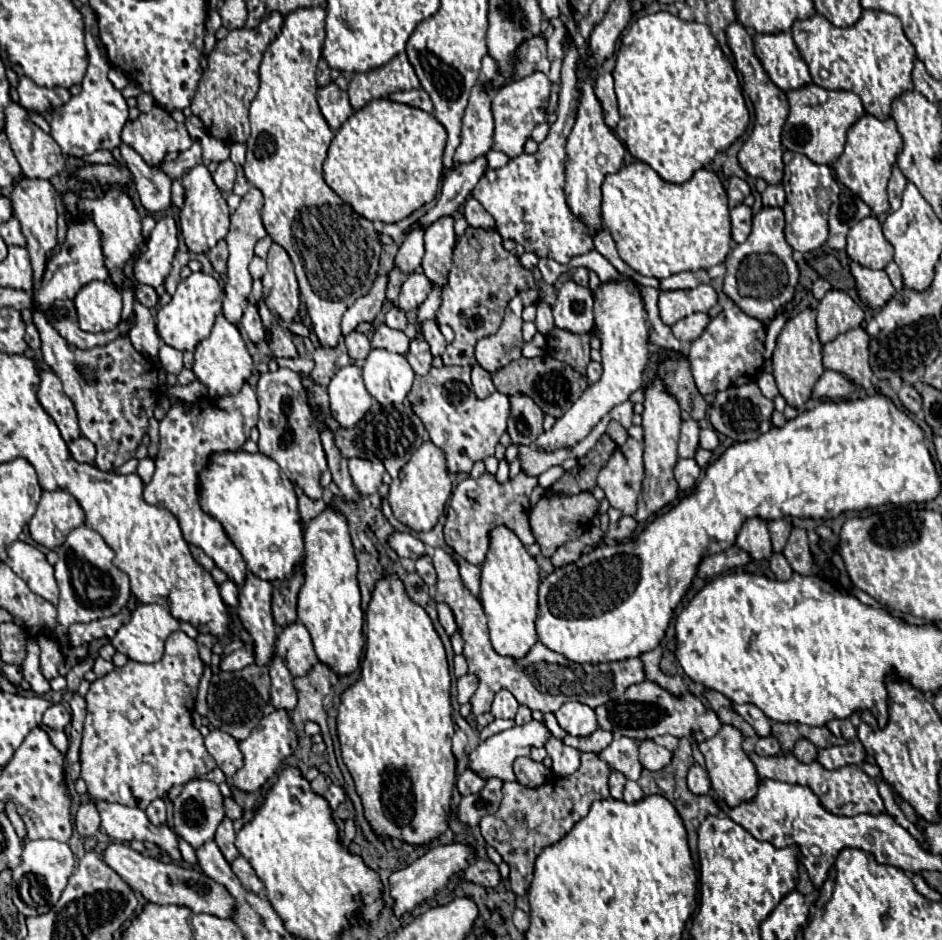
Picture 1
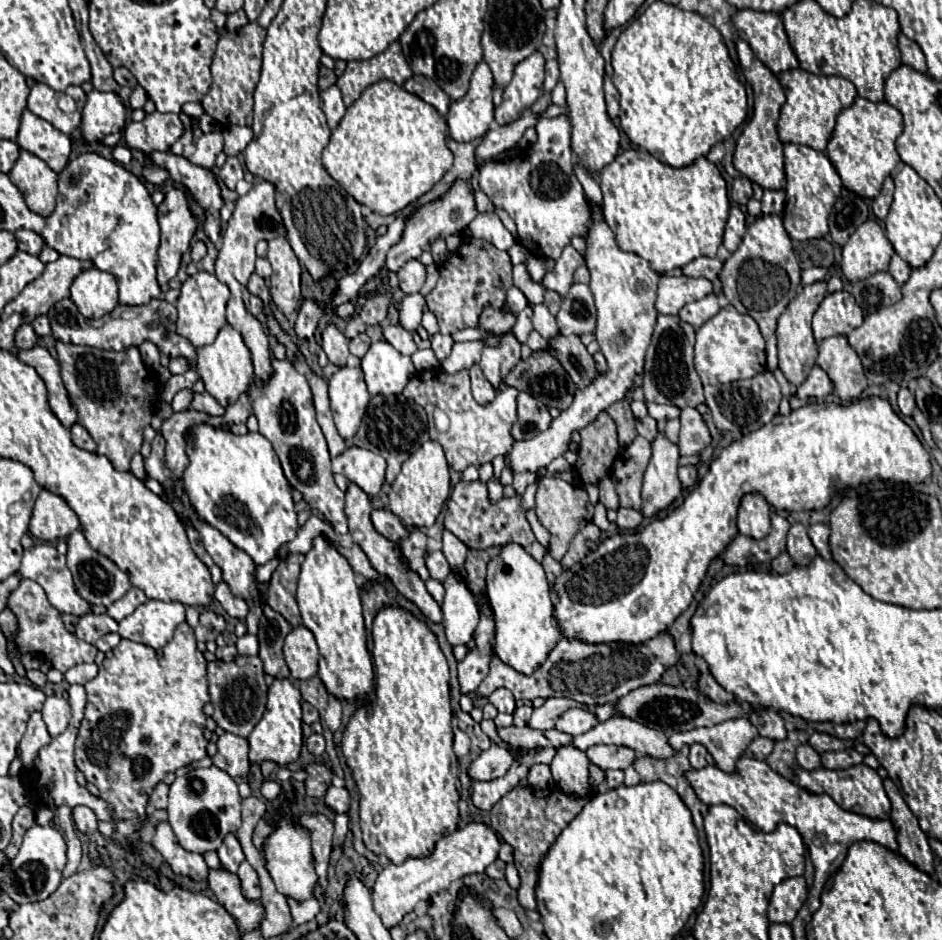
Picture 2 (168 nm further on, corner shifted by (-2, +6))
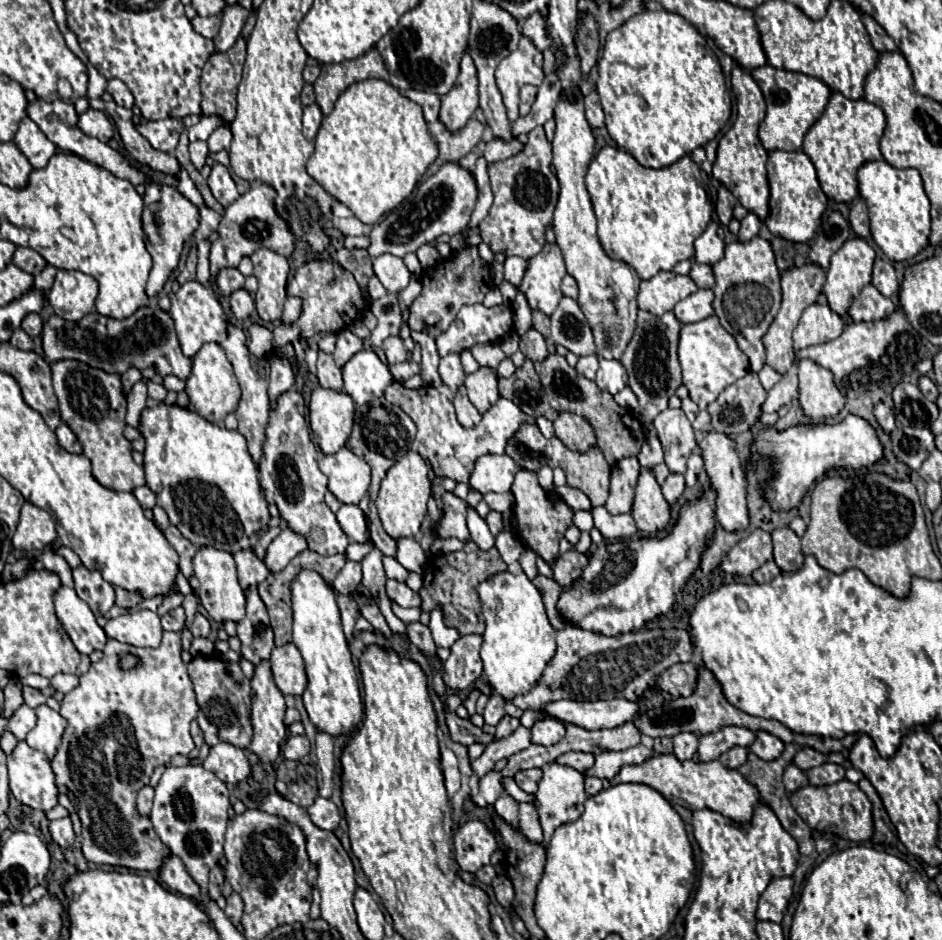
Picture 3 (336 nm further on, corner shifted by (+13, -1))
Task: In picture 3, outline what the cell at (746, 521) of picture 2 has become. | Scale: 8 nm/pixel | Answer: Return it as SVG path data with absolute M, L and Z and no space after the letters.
M708 432L704 440L698 444L704 458L704 470L710 480L710 488L716 492L716 520L724 526L724 530L740 530L748 526L748 508L746 508L746 476L744 466L736 450L736 442L720 432Z

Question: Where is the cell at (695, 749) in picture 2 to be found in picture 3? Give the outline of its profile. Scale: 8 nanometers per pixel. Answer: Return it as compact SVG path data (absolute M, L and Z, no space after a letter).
M680 732L674 738L674 754L678 760L690 760L698 750L698 736L692 732Z

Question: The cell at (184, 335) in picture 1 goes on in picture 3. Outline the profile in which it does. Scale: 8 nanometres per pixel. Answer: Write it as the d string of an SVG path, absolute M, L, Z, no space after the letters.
M192 280L192 282L186 282L184 286L180 286L180 290L172 296L172 308L170 308L170 316L174 318L176 322L176 334L178 334L178 340L180 340L180 346L182 346L182 352L184 356L192 358L200 348L202 344L206 342L216 342L216 344L222 344L228 336L226 328L230 324L228 320L228 314L226 310L222 308L222 304L218 302L216 294L208 288L204 288L200 282Z

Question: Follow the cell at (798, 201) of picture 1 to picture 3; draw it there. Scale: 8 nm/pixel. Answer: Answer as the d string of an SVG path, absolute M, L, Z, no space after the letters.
M774 150L768 158L768 184L770 184L770 214L764 220L768 230L774 236L782 236L790 242L810 242L822 222L822 214L826 210L826 194L822 192L814 164L810 158L798 152Z

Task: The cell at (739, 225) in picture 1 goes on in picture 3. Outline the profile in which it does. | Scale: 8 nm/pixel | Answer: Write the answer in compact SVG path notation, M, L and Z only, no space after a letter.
M710 222L706 230L694 240L694 262L698 264L716 264L724 256L724 232L718 224Z

